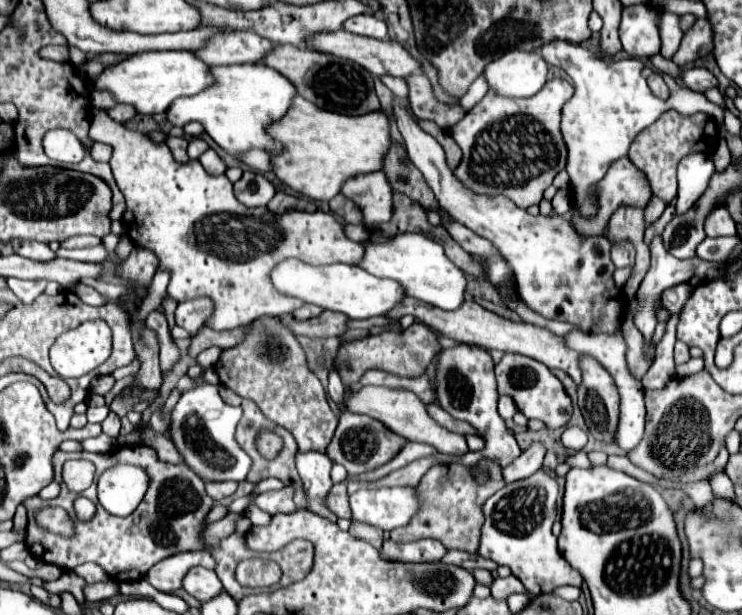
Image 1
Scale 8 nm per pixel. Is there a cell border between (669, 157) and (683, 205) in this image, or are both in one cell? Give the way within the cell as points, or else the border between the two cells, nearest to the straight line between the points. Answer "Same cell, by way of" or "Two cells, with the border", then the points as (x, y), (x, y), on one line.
Two cells, with the border (675, 202), (675, 199), (678, 194), (678, 180), (676, 171), (679, 162), (687, 154), (690, 154), (694, 151), (701, 151), (705, 154), (711, 155)

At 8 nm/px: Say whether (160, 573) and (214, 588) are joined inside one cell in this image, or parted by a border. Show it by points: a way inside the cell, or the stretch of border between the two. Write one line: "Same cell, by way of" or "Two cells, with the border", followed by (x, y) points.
Two cells, with the border (183, 589), (183, 578), (186, 576), (186, 573), (189, 572), (189, 570), (191, 570), (191, 568), (200, 566), (203, 568), (214, 569)

